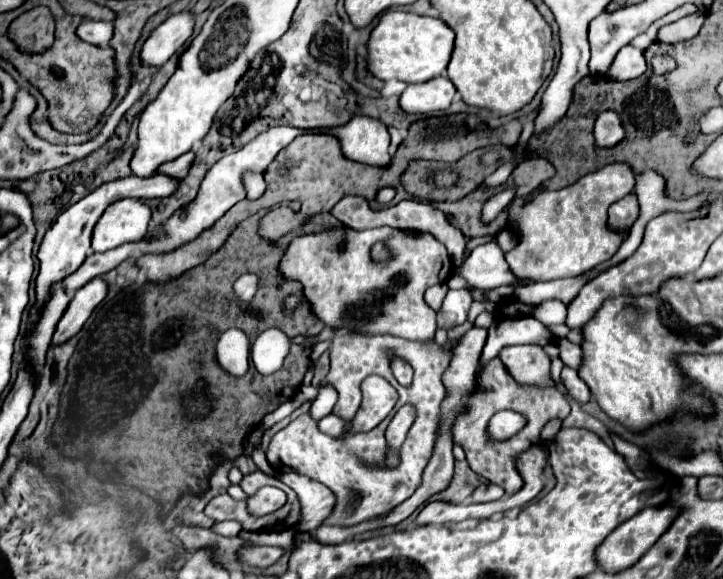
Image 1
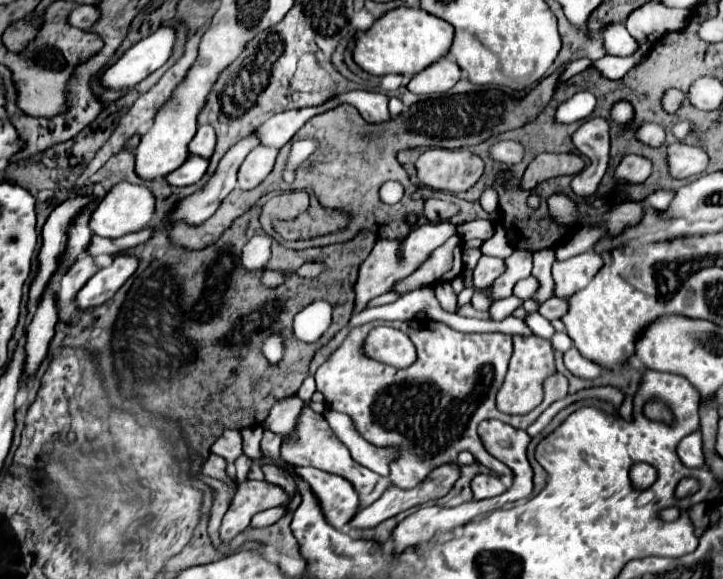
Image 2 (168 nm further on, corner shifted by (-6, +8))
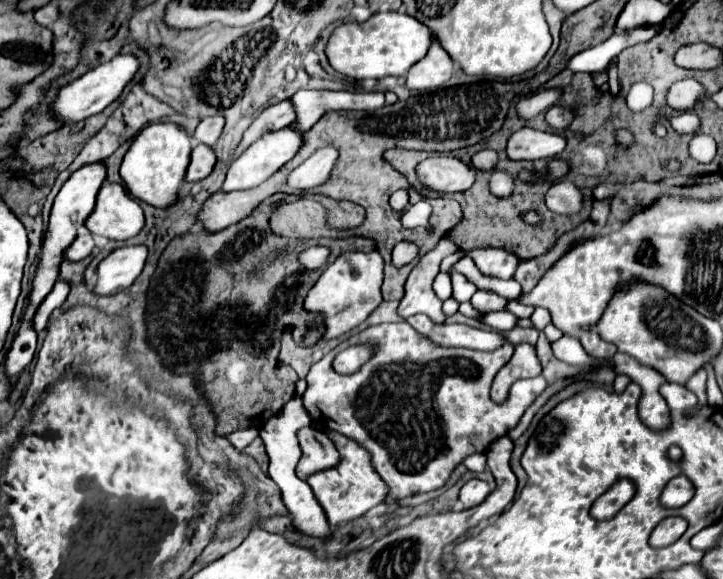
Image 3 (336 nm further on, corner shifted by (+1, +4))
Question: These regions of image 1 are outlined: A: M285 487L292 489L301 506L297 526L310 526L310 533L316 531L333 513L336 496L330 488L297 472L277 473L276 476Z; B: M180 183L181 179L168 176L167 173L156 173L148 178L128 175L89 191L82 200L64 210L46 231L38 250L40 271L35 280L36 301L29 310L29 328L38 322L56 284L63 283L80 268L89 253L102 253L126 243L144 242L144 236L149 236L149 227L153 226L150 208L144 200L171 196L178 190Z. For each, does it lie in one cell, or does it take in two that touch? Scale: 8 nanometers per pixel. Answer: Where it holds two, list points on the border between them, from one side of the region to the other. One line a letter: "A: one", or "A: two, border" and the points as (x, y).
A: one
B: two, border (143, 200), (135, 197), (116, 199), (93, 226), (90, 238), (92, 251)

